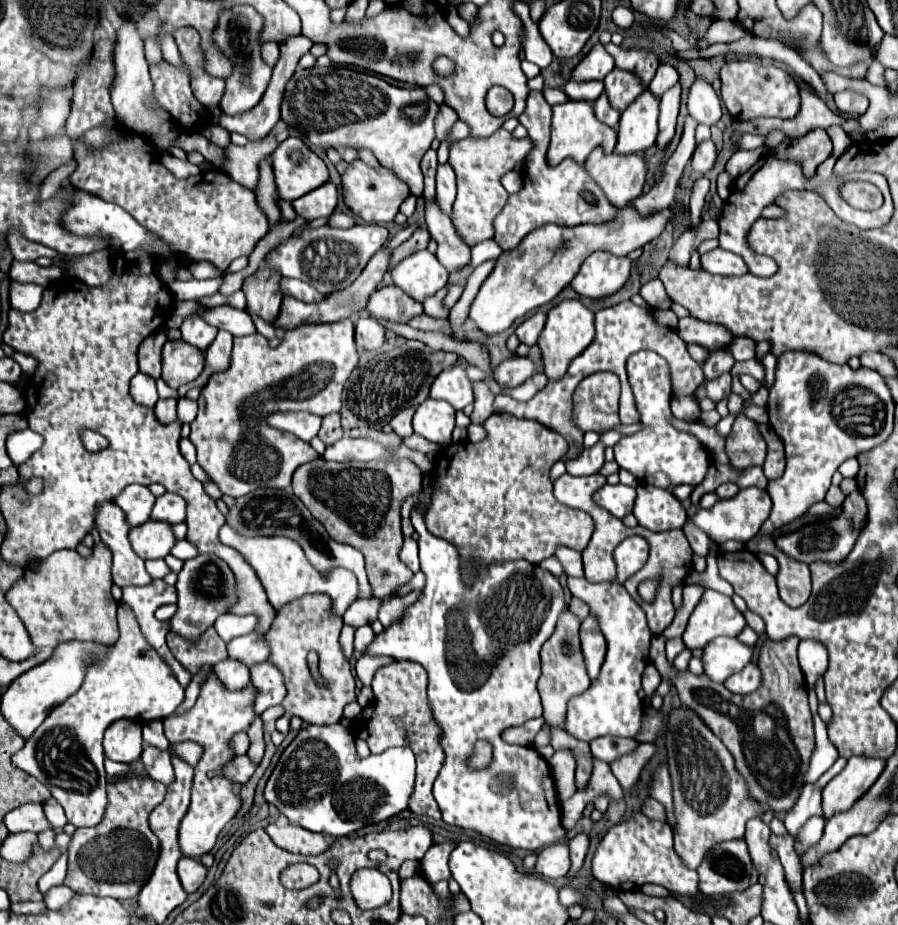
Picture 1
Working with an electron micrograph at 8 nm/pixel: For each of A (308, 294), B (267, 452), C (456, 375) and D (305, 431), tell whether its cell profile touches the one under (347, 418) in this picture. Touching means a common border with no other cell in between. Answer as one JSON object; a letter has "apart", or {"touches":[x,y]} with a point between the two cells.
{"A":"apart","B":{"touches":[343,388]},"C":{"touches":[438,375]},"D":"apart"}

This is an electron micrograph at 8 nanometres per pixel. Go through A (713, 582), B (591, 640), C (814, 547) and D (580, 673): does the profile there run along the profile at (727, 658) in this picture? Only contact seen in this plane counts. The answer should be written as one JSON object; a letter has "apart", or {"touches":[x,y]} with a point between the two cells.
{"A":"apart","B":"apart","C":"apart","D":"apart"}

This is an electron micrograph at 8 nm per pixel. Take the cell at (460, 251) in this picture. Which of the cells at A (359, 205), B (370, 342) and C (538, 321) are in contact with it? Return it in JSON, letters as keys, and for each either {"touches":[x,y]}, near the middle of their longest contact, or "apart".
{"A":"apart","B":"apart","C":"apart"}

